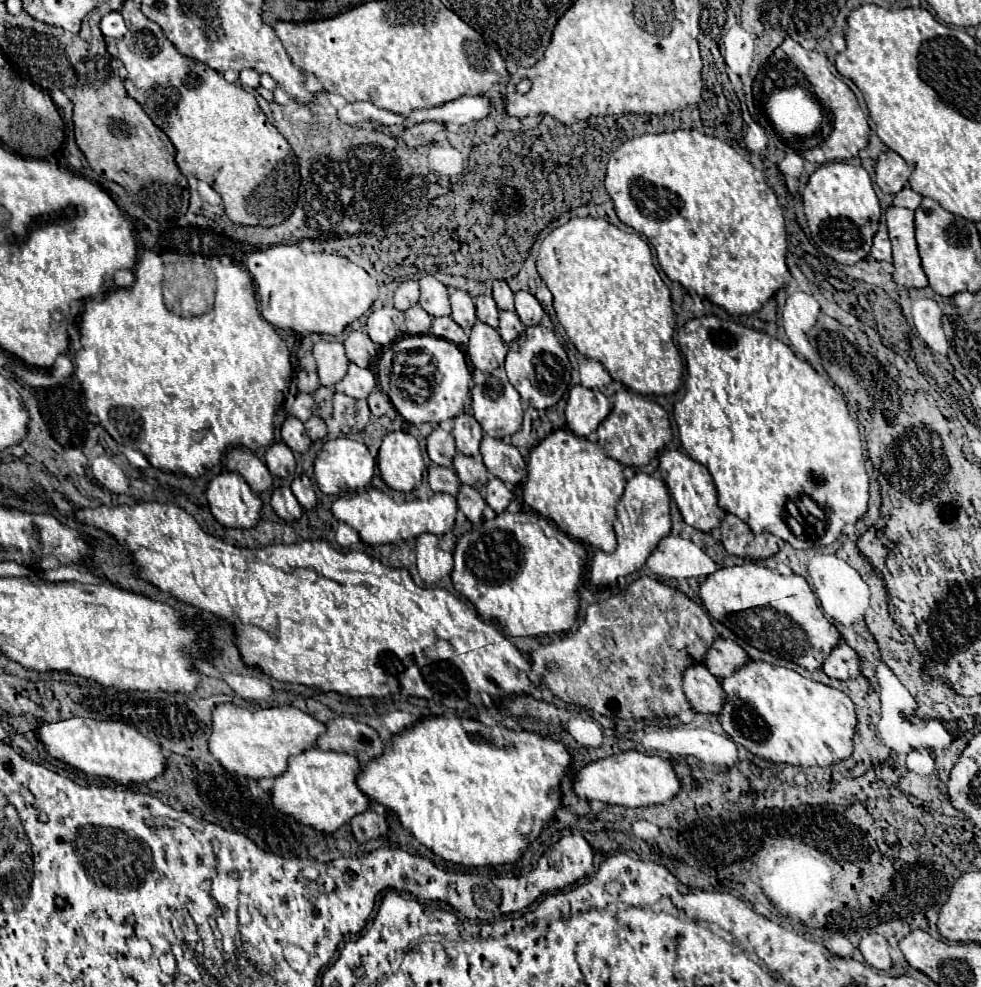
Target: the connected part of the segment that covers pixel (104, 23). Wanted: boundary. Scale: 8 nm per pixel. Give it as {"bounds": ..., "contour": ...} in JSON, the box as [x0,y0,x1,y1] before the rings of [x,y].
{"bounds":[100,11,126,39],"contour":[[[118,11],[104,15],[100,21],[100,29],[106,37],[114,37],[114,39],[120,39],[126,35],[126,25],[124,25],[124,19]]]}

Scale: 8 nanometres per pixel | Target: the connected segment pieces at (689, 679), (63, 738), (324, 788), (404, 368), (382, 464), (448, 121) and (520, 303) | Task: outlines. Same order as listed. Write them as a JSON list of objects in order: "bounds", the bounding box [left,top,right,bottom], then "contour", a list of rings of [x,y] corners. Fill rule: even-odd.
[{"bounds":[682,663,724,713],"contour":[[[696,663],[684,671],[682,689],[696,713],[720,713],[724,691],[718,679],[702,663]]]},{"bounds":[38,719,168,785],"contour":[[[68,719],[56,723],[44,723],[38,729],[38,737],[46,745],[48,753],[64,763],[84,771],[86,775],[110,777],[122,785],[148,783],[164,775],[168,759],[160,743],[144,737],[134,727],[120,721],[98,721],[98,719]]]},{"bounds":[272,749,370,833],"contour":[[[308,749],[292,759],[288,759],[288,771],[276,779],[272,787],[272,803],[278,811],[292,815],[296,821],[310,825],[318,831],[334,833],[348,825],[354,815],[370,809],[370,797],[358,787],[358,773],[362,763],[348,753]]]},{"bounds":[378,335,472,425],"contour":[[[404,335],[394,341],[378,361],[378,381],[398,413],[412,425],[440,423],[462,413],[470,393],[472,373],[462,350],[434,335]],[[418,359],[430,359],[418,365]]]},{"bounds":[378,431,426,491],"contour":[[[404,431],[388,433],[378,453],[378,469],[388,487],[412,491],[420,485],[426,469],[418,439]]]},{"bounds":[410,95,492,127],"contour":[[[482,95],[482,97],[460,97],[456,101],[444,103],[440,107],[424,109],[424,111],[414,111],[410,119],[414,121],[440,121],[450,127],[460,127],[472,121],[480,121],[488,117],[492,111],[492,99]]]},{"bounds":[516,291,544,325],"contour":[[[516,291],[516,315],[524,325],[538,325],[544,311],[530,291]]]}]

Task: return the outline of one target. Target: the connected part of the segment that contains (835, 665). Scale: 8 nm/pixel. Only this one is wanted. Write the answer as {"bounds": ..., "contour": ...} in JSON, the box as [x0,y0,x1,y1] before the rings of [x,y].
{"bounds":[822,643,860,679],"contour":[[[838,643],[824,659],[822,671],[832,679],[854,679],[860,675],[860,659],[856,657],[854,649],[850,649],[846,643]]]}

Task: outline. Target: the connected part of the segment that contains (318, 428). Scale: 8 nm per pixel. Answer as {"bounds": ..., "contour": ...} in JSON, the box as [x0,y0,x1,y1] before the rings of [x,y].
{"bounds":[304,415,326,441],"contour":[[[314,415],[312,419],[308,419],[308,421],[304,423],[304,427],[306,427],[306,431],[308,431],[308,435],[310,435],[312,441],[326,437],[326,423],[324,423],[324,419],[318,417],[318,415]]]}

